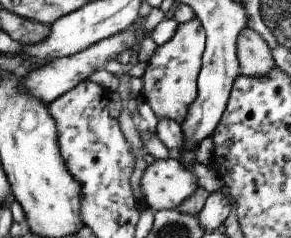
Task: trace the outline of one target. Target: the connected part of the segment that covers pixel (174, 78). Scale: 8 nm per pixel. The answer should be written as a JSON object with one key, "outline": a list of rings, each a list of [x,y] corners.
{"outline":[[[197,17],[179,24],[176,34],[167,43],[157,46],[141,77],[141,93],[158,119],[174,119],[179,123],[185,119],[198,94],[197,80],[205,46],[206,31]]]}

